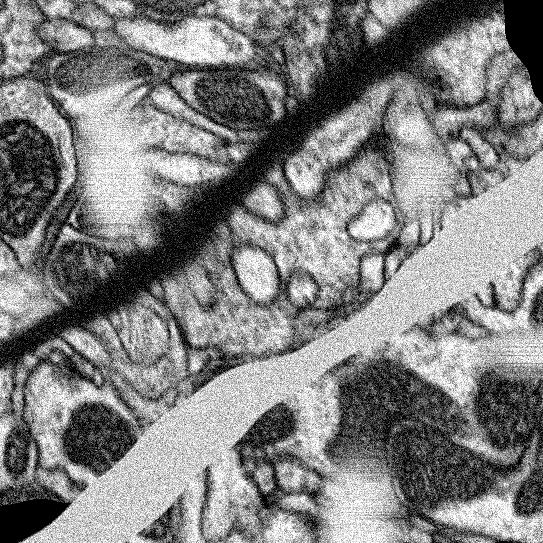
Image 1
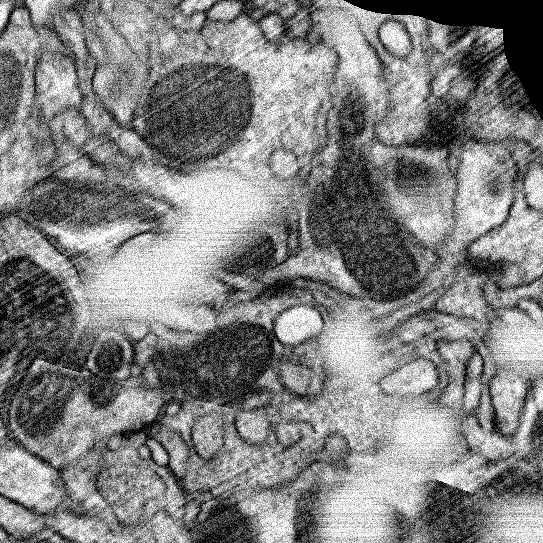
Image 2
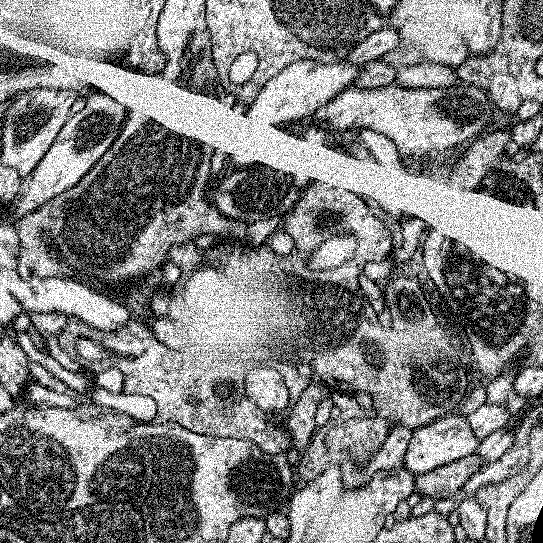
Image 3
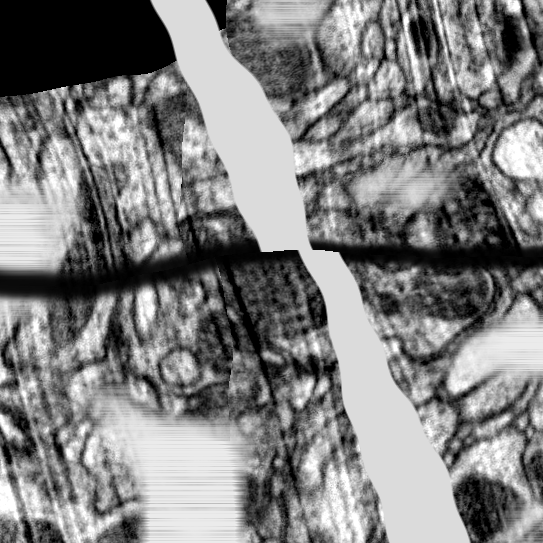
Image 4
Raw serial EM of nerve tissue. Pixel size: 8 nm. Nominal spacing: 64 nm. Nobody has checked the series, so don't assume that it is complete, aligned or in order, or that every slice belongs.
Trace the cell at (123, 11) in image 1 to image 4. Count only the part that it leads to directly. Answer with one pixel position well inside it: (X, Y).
(322, 102)

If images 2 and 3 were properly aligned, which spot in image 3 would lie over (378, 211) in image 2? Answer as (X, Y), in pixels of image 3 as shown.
(127, 155)

